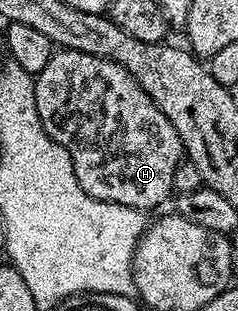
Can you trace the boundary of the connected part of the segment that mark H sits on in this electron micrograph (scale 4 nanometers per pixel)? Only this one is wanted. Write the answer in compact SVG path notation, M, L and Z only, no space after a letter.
M57 50L51 62L36 73L33 85L39 122L45 133L69 152L75 178L86 194L96 200L142 210L157 208L171 196L175 170L183 160L181 139L167 114L151 102L147 90L123 66L79 50Z

